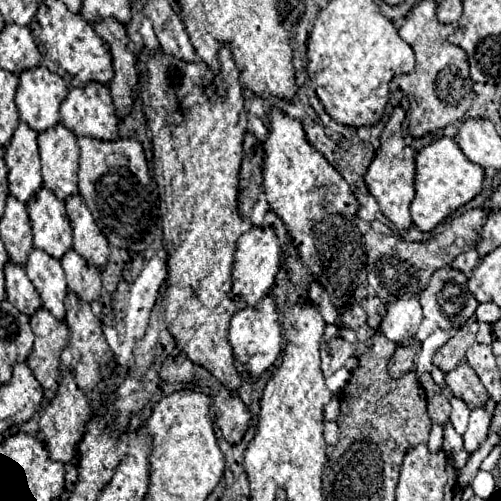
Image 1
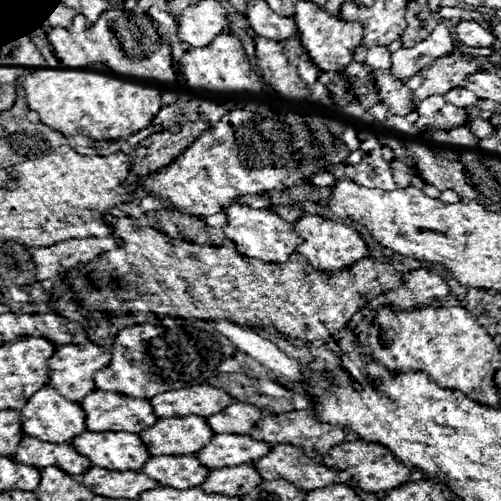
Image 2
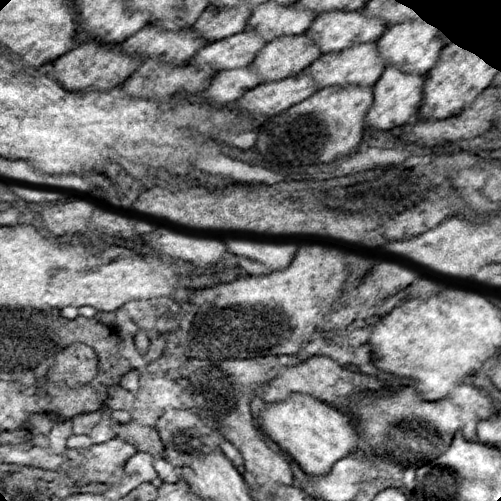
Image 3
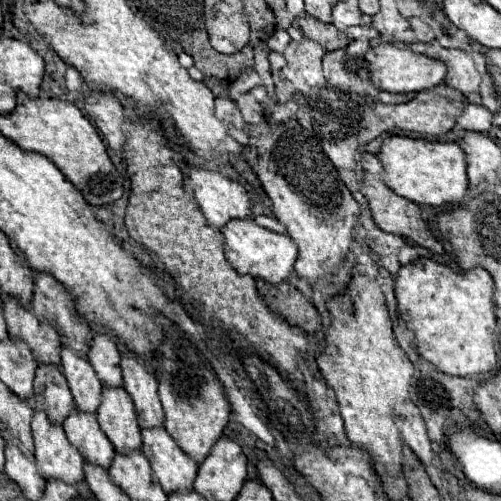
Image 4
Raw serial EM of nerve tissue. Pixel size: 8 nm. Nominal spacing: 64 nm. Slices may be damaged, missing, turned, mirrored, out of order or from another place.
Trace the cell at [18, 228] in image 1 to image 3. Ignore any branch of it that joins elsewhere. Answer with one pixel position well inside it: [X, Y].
[267, 21]

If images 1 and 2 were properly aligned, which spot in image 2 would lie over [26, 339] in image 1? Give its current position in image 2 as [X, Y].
[288, 483]

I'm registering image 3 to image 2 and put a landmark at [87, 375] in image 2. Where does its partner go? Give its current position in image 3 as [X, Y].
[380, 100]

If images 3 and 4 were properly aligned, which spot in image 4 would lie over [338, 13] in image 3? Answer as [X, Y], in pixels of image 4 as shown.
[121, 483]

